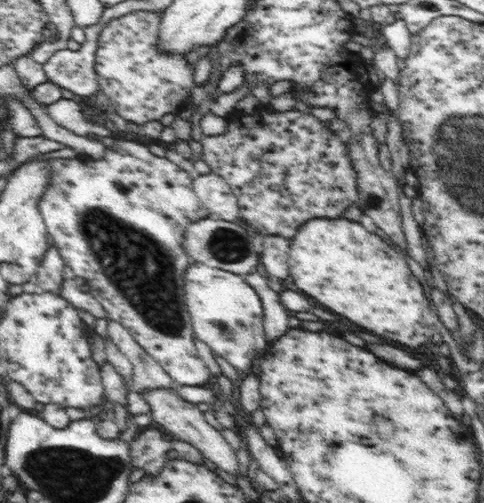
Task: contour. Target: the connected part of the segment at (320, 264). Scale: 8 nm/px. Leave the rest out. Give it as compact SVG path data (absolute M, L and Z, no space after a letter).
M315 218L306 221L298 234L290 242L290 276L302 292L330 308L332 312L352 320L354 324L368 328L374 334L380 334L384 338L390 338L394 342L406 344L406 346L429 345L430 338L437 329L439 316L436 316L429 306L429 301L424 296L422 284L416 280L416 276L410 272L406 258L402 258L394 248L390 248L382 238L376 234L366 232L359 222L346 218Z

